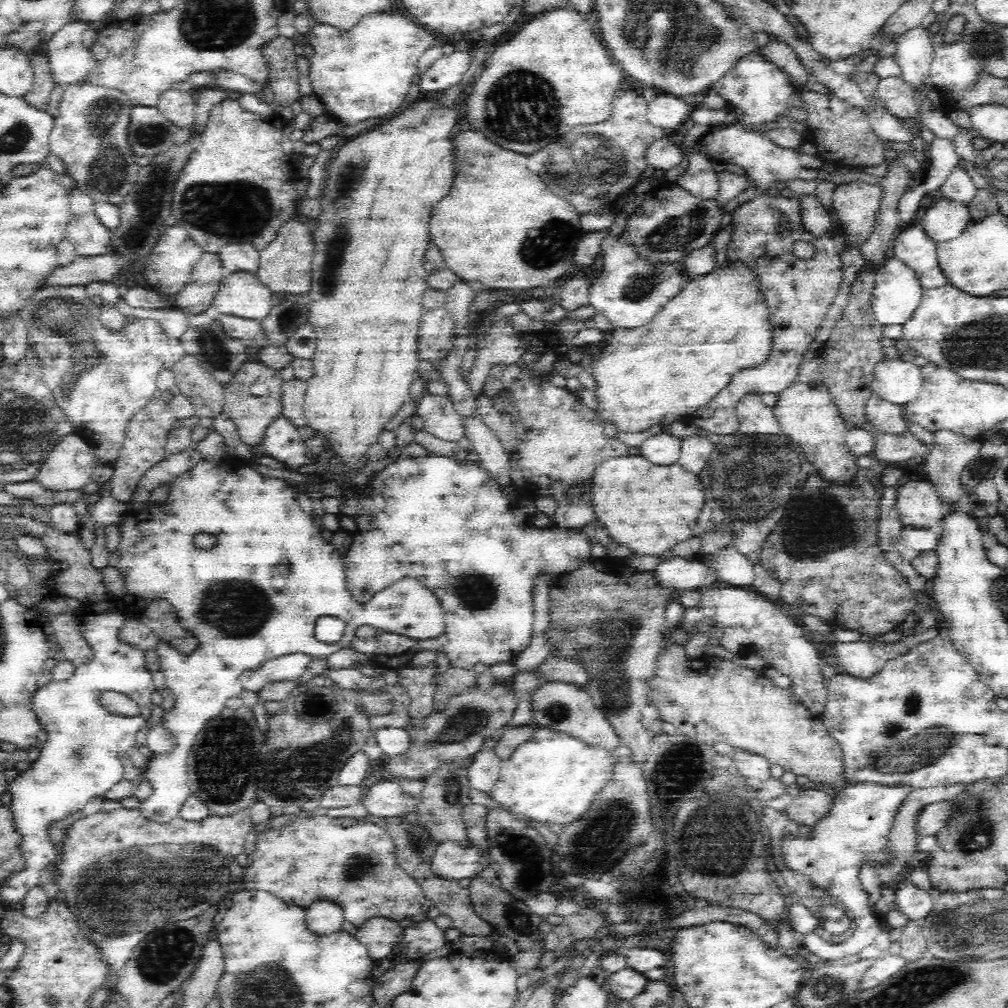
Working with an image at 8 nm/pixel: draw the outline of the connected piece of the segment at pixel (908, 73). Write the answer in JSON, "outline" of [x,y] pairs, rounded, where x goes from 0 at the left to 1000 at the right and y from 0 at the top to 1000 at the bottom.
{"outline":[[[909,25],[888,40],[888,53],[885,56],[893,65],[894,77],[907,89],[915,89],[915,85],[923,85],[923,65],[927,60],[925,34],[921,28]]]}

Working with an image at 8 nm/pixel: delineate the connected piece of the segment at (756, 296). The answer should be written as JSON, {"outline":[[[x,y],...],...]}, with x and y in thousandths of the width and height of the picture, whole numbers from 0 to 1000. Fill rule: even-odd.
{"outline":[[[734,257],[720,259],[714,266],[707,266],[703,271],[683,279],[676,288],[677,292],[672,292],[667,296],[667,300],[663,300],[655,310],[651,311],[647,319],[641,320],[635,325],[629,326],[609,326],[605,329],[605,338],[601,341],[599,349],[593,359],[590,359],[585,365],[585,372],[591,377],[591,400],[589,410],[593,414],[597,414],[599,419],[609,421],[613,429],[637,429],[650,421],[666,421],[678,414],[688,411],[692,406],[704,400],[708,393],[718,387],[725,379],[725,375],[732,368],[740,366],[749,366],[762,358],[765,348],[767,347],[767,321],[765,320],[764,305],[760,301],[760,293],[756,291],[754,279],[750,275],[750,269],[746,265],[742,265],[740,261]]]}

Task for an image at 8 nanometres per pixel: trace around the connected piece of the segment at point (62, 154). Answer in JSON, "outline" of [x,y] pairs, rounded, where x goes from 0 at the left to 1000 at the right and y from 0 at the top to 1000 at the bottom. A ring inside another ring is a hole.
{"outline":[[[84,81],[67,85],[63,91],[59,102],[59,113],[55,115],[53,129],[49,135],[50,152],[62,158],[65,166],[64,170],[73,178],[73,185],[88,194],[93,201],[106,200],[118,204],[137,181],[138,155],[131,148],[129,138],[127,138],[129,117],[133,106],[134,103],[129,101],[122,91]]]}

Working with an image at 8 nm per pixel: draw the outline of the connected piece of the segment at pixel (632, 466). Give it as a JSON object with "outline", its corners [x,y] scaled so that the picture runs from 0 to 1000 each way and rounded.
{"outline":[[[617,451],[615,454],[601,455],[601,458],[591,462],[586,474],[586,500],[590,516],[597,518],[609,538],[615,538],[623,547],[637,552],[656,552],[673,538],[683,536],[698,502],[698,492],[700,490],[692,472],[683,470],[675,460],[649,462],[637,452]]]}

